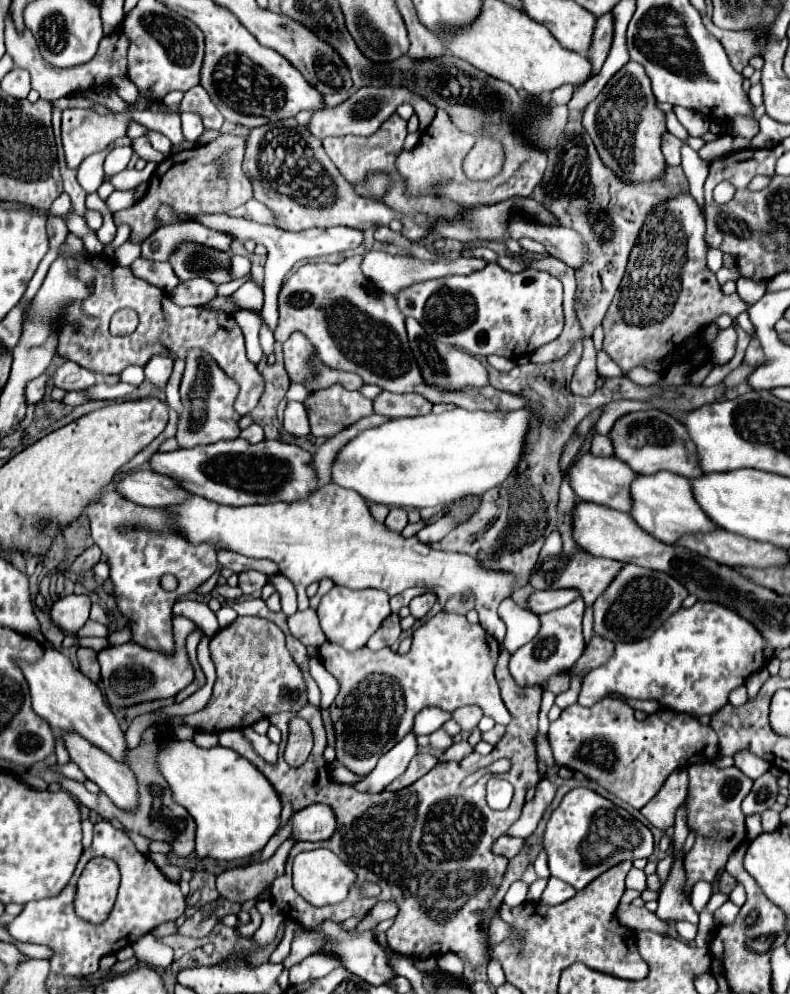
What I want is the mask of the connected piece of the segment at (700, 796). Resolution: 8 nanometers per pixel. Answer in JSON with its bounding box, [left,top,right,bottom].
[685,764,753,894]

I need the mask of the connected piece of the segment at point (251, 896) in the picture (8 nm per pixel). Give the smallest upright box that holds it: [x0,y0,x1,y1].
[217,840,295,904]

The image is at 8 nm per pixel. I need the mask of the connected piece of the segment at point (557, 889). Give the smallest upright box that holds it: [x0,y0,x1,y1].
[541,878,575,906]

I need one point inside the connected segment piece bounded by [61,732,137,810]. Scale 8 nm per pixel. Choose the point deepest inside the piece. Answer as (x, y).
(114, 778)

